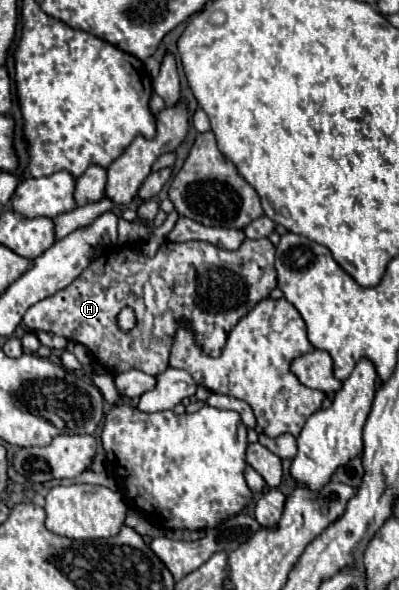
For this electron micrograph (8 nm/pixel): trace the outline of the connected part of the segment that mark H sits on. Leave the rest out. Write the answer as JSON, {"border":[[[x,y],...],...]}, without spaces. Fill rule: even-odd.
{"border":[[[266,237],[244,239],[236,251],[218,249],[204,241],[166,241],[158,247],[154,257],[144,255],[140,243],[118,245],[116,251],[108,251],[108,257],[100,255],[90,261],[66,289],[32,305],[24,315],[24,325],[30,331],[50,331],[68,341],[82,343],[112,375],[130,369],[158,375],[168,367],[172,337],[182,315],[192,321],[202,349],[212,357],[220,355],[226,335],[236,321],[276,287],[274,251],[274,245]],[[144,287],[150,287],[148,293],[152,293],[156,303],[152,323],[148,317],[148,325],[144,325]],[[124,307],[134,309],[138,319],[138,325],[128,333],[118,329],[116,323]]]}

